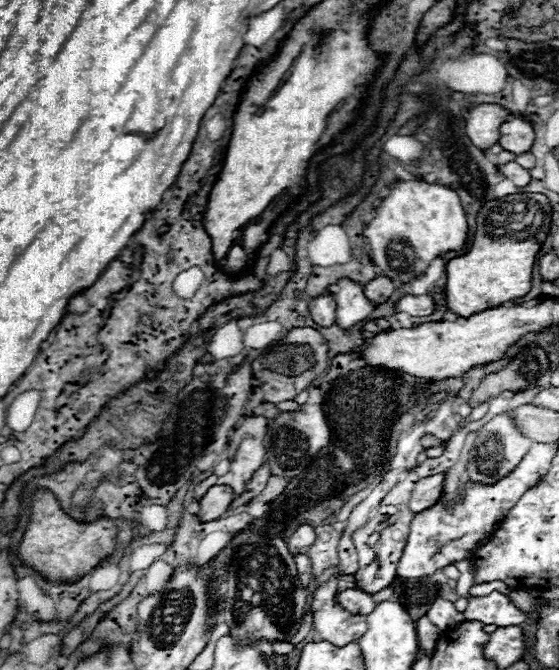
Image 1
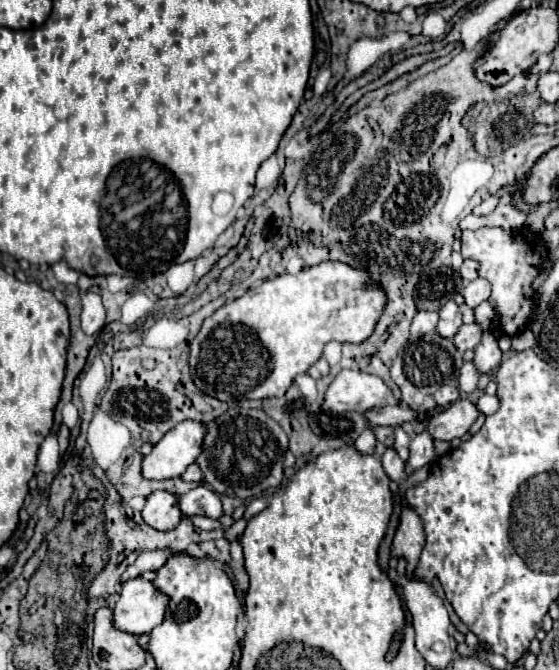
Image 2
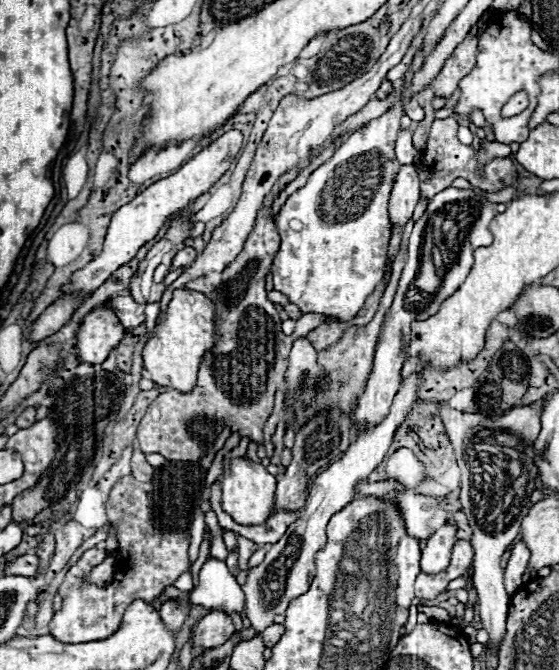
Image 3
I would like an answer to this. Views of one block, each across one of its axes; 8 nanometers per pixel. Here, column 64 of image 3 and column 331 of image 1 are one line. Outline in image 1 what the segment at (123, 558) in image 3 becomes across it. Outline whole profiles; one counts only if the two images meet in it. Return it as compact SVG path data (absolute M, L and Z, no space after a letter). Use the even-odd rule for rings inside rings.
M330 578L328 584L316 586L316 590L318 592L314 592L314 602L322 600L318 602L318 608L312 604L312 620L314 620L314 630L318 632L318 638L332 642L336 646L358 642L360 636L368 630L366 616L350 614L342 606L334 604L336 578Z

